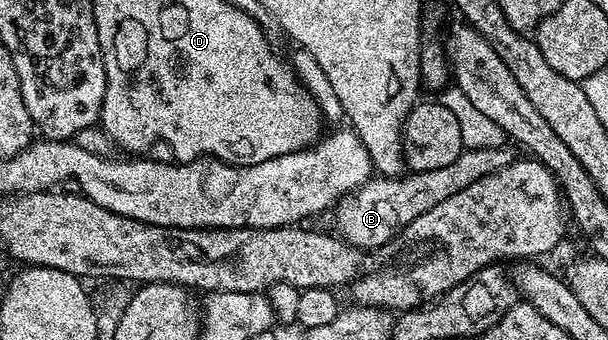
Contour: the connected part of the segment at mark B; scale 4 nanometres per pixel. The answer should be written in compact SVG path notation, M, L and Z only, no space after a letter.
M509 144L475 147L473 150L462 149L461 155L451 160L451 164L443 164L443 168L413 172L400 178L374 177L360 190L346 194L337 203L335 213L337 226L341 229L339 237L362 252L368 252L372 246L380 248L387 245L403 228L407 228L407 224L411 224L411 220L423 216L423 212L435 208L435 204L443 204L443 200L455 196L455 192L471 188L475 180L483 180L483 176L491 176L511 165L515 160L512 149L514 147Z

